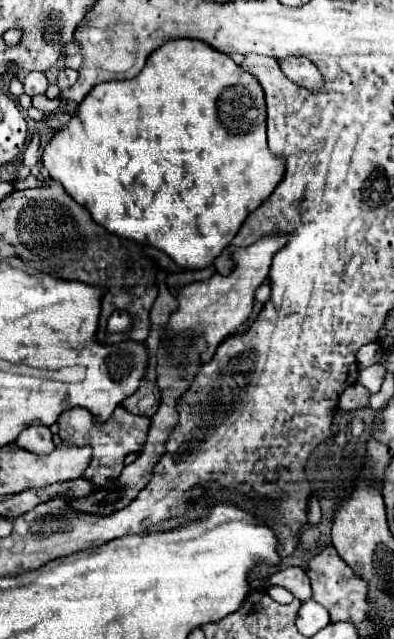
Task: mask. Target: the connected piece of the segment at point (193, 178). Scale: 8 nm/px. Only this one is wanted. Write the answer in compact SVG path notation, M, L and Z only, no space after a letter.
M202 40L166 42L162 48L158 48L158 52L150 54L144 70L136 78L122 80L122 82L96 84L88 92L88 96L80 102L72 120L48 140L42 154L42 164L48 170L50 178L58 180L78 204L90 210L96 224L104 226L108 232L116 236L154 244L156 248L162 248L162 252L166 252L178 266L192 268L192 270L210 266L212 260L226 246L230 246L232 238L236 236L246 216L254 212L254 208L258 208L274 192L276 184L282 180L286 172L286 162L278 154L272 154L266 142L266 100L264 100L264 90L260 82L252 74L244 72L228 54L216 52Z

